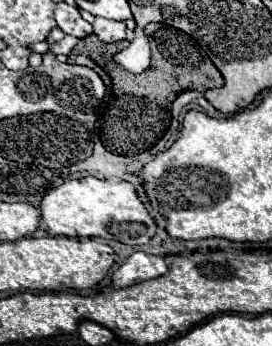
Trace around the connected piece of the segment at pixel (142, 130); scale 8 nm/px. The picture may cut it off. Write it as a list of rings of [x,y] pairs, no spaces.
[[[151,23],[147,27],[149,45],[151,45],[151,67],[145,73],[133,75],[113,61],[113,55],[128,46],[128,41],[118,43],[101,43],[95,35],[83,37],[77,47],[71,51],[73,55],[87,55],[99,67],[103,67],[113,79],[113,103],[111,109],[103,115],[101,141],[105,149],[117,155],[135,155],[151,149],[167,131],[171,121],[171,103],[175,97],[187,89],[207,91],[213,87],[221,87],[225,81],[219,69],[211,63],[211,59],[199,51],[195,41],[179,29],[173,29],[163,23]]]

